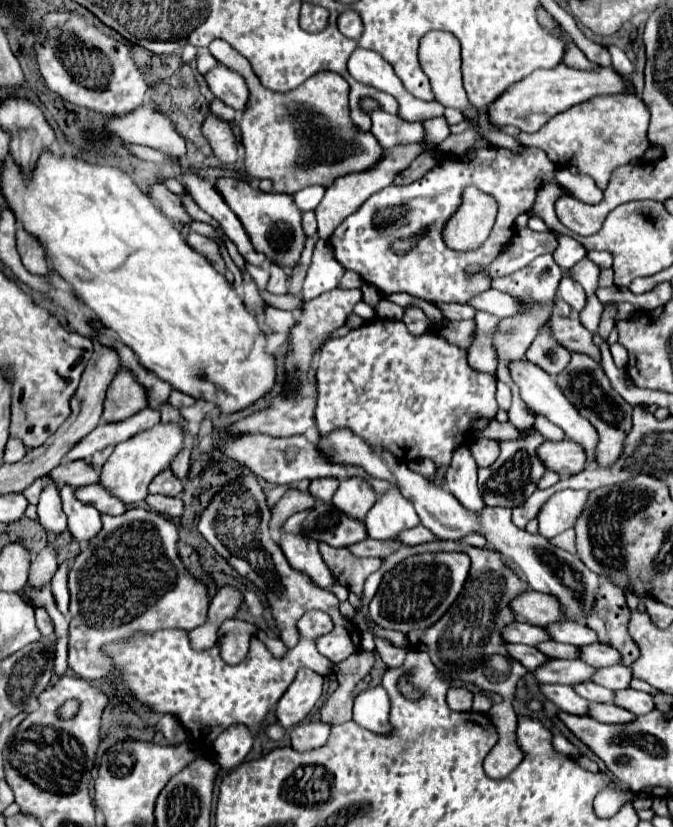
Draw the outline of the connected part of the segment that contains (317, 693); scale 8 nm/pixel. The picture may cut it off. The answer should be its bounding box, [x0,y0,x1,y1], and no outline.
[275,669,323,729]

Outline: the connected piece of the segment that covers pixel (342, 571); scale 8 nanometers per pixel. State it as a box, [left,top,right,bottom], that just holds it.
[319,545,381,597]

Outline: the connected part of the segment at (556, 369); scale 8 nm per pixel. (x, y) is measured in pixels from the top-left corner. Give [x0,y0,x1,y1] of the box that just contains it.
[527,329,571,377]

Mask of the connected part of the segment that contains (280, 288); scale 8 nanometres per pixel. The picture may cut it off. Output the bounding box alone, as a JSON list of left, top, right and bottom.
[267,261,287,293]

